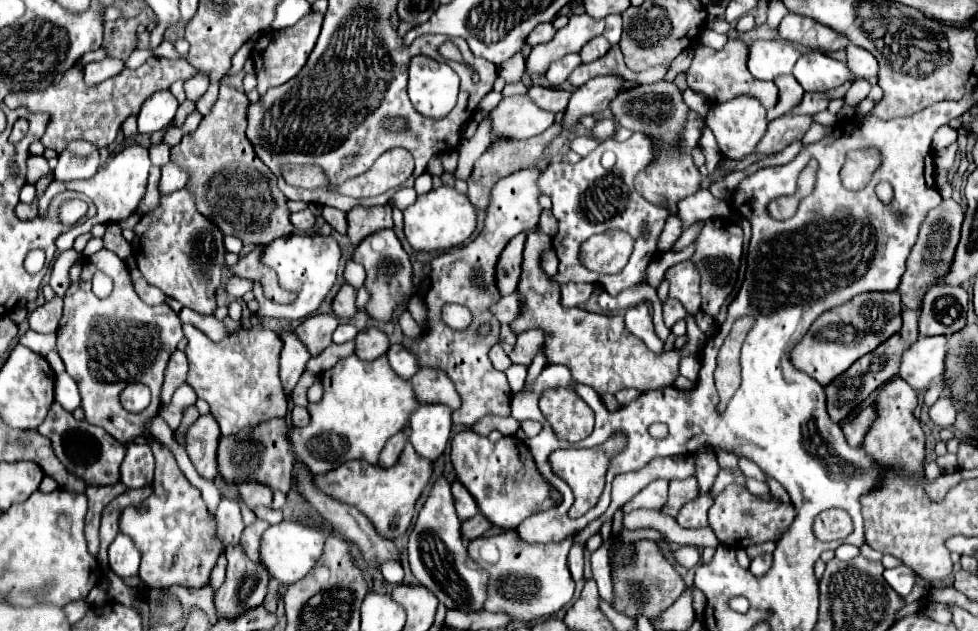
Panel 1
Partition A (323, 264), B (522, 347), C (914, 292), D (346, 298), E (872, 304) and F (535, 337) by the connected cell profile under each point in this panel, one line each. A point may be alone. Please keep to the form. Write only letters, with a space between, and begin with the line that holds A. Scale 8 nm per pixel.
A
B F
C
D
E

